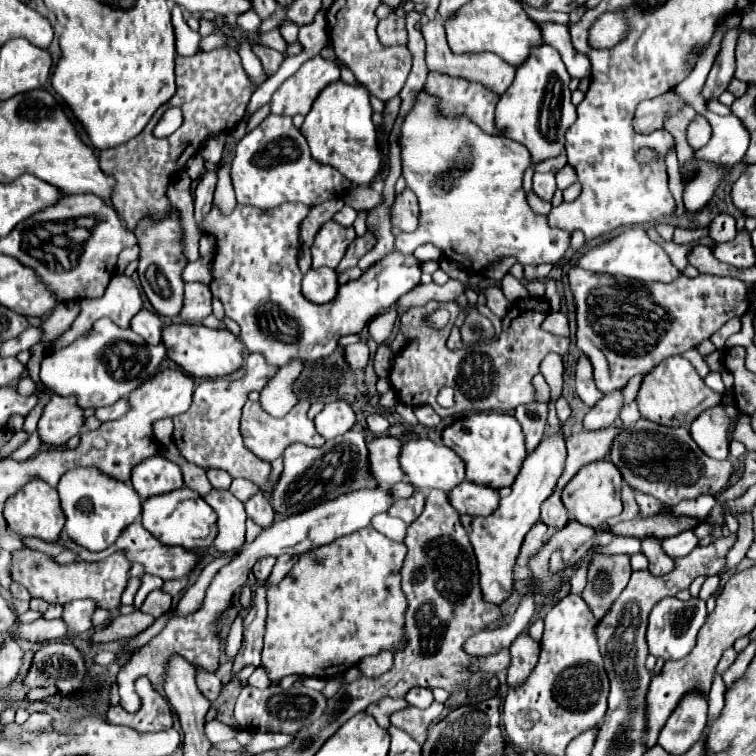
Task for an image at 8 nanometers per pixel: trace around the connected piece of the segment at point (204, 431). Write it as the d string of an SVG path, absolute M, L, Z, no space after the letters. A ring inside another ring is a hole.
M250 354L246 360L246 376L242 380L228 382L226 378L204 378L194 390L194 402L190 410L174 418L174 442L188 462L194 462L202 468L222 468L230 472L232 478L246 478L260 486L268 500L276 484L270 480L272 466L256 458L242 444L240 412L246 402L246 394L252 390L262 390L276 372L278 368L270 366L262 354Z

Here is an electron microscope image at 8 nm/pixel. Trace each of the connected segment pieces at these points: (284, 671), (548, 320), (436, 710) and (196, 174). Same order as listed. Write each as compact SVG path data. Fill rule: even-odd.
M372 526L352 536L338 538L332 544L314 550L314 554L302 554L300 562L282 578L282 582L268 590L262 668L270 678L270 686L276 686L288 674L300 678L332 678L380 650L388 648L396 652L404 640L404 594L400 592L400 564L404 562L404 556L404 544L396 544Z
M558 312L558 316L546 316L544 322L542 322L542 328L550 334L556 334L556 336L568 336L570 334L568 318L560 312Z
M436 702L426 710L418 710L418 708L408 706L404 712L394 712L390 716L390 724L406 730L418 744L424 744L426 736L428 736L428 726L436 720L436 716L440 716L442 708L444 706L436 704Z
M194 155L186 164L185 171L190 176L194 184L197 183L200 179L200 175L202 175L205 171L204 162L204 159L200 155Z

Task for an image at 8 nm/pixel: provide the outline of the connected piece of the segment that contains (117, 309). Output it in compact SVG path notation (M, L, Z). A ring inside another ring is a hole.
M114 274L114 278L110 280L106 294L102 298L82 300L80 306L82 306L82 310L80 310L76 322L72 324L72 328L66 334L62 334L56 340L54 350L72 344L72 340L86 334L88 328L92 328L92 324L104 316L110 318L120 328L128 328L130 320L142 310L142 298L140 298L140 290L132 282L132 278L128 278L124 274Z

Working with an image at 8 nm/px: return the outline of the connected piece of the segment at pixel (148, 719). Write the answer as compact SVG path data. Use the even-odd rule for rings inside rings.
M146 676L136 678L134 684L136 684L136 694L140 696L142 702L140 710L130 714L120 704L108 706L106 722L116 726L128 726L136 732L162 732L172 728L174 714L164 694L160 694Z

